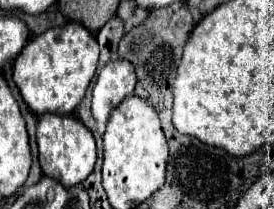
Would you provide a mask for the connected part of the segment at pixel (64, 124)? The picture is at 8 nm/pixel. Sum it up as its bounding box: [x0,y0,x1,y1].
[37,114,95,188]

